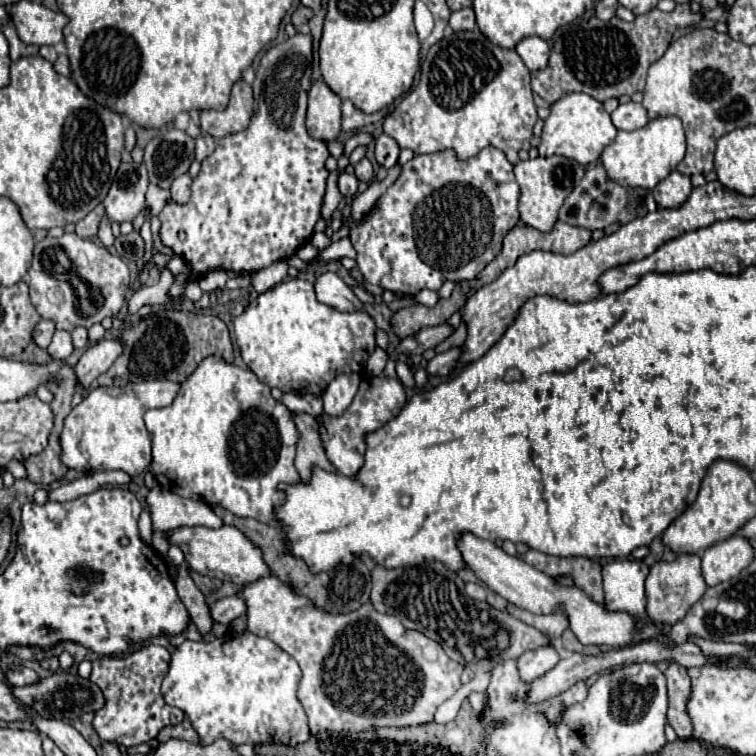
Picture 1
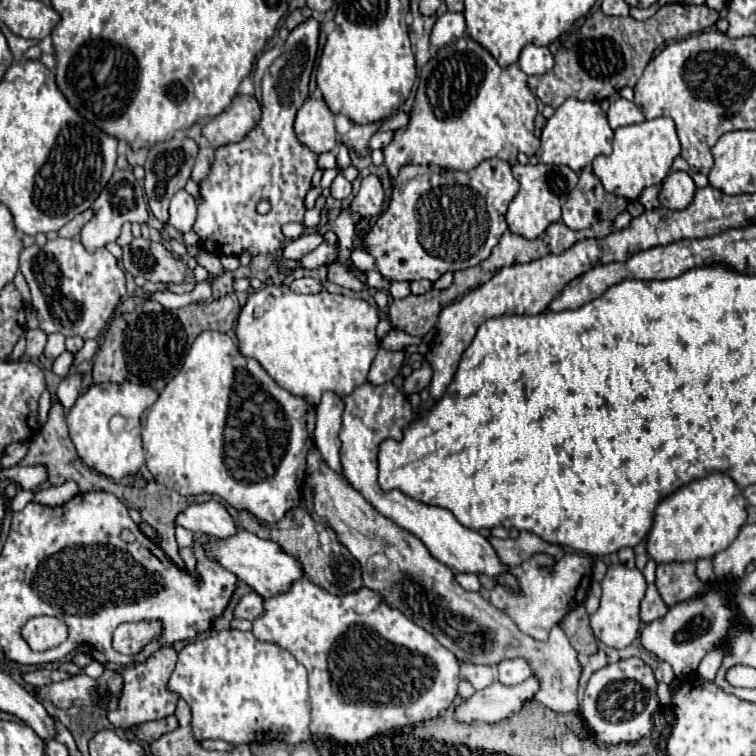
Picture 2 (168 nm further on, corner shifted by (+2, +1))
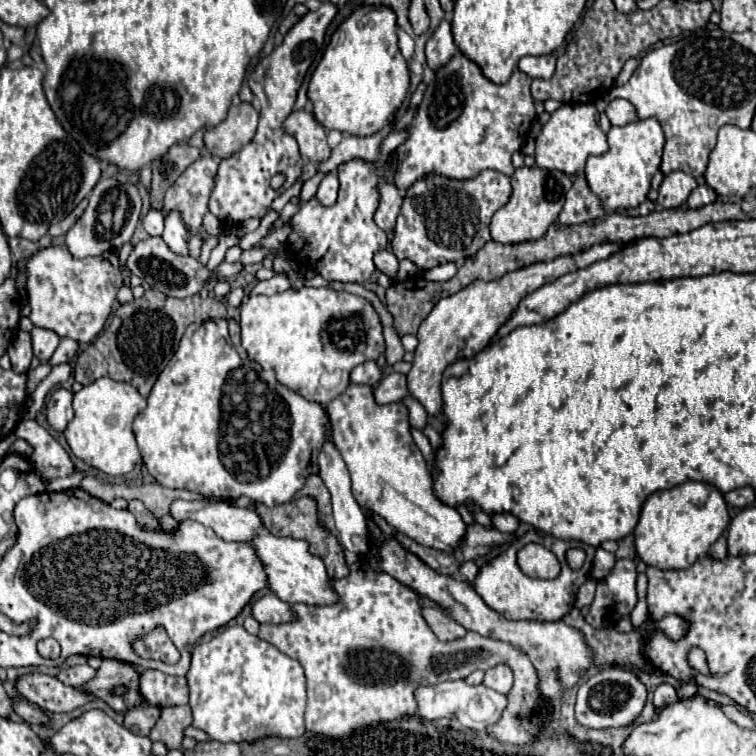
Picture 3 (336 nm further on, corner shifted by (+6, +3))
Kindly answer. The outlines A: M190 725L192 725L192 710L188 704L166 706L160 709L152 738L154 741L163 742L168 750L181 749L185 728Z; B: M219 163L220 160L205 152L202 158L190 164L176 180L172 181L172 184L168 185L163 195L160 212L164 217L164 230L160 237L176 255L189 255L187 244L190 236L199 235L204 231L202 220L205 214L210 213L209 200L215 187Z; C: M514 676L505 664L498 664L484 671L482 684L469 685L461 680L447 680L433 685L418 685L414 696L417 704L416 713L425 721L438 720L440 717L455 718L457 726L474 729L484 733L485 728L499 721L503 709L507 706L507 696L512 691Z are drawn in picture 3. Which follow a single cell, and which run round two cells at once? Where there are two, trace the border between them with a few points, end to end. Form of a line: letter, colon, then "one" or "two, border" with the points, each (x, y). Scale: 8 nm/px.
A: one
B: two, border (164, 217), (173, 211), (191, 234)
C: two, border (482, 683), (494, 689), (505, 695)

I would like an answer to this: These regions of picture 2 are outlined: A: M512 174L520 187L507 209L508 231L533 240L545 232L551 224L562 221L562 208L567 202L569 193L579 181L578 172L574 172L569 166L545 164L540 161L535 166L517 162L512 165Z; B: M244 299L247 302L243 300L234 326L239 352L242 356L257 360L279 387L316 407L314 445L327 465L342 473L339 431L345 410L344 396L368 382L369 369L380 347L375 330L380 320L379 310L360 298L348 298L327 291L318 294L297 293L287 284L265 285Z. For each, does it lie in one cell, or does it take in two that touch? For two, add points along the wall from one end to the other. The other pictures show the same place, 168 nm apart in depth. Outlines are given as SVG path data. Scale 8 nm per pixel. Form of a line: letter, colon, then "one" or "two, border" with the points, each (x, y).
A: one
B: two, border (343, 397), (334, 391), (327, 390), (321, 396), (316, 406)

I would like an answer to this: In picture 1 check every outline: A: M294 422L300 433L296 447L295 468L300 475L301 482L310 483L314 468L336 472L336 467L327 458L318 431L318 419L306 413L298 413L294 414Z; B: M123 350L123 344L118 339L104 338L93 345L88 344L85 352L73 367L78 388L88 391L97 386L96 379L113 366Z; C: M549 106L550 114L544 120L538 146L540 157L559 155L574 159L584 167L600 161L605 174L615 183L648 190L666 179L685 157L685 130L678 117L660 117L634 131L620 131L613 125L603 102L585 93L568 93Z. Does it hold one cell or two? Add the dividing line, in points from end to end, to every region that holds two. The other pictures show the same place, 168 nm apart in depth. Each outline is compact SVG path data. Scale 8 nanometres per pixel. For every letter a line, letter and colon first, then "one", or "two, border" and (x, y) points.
A: one
B: one
C: two, border (618, 130), (613, 141), (600, 153), (599, 160)

